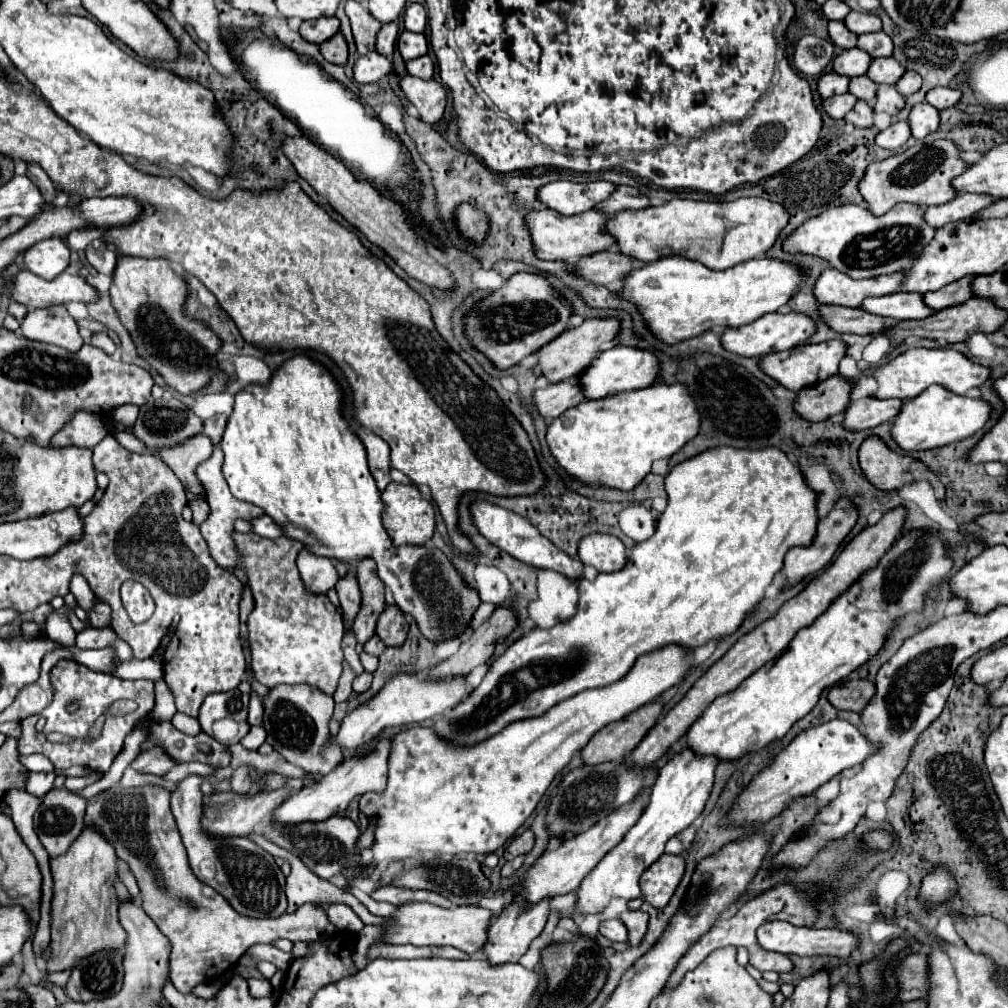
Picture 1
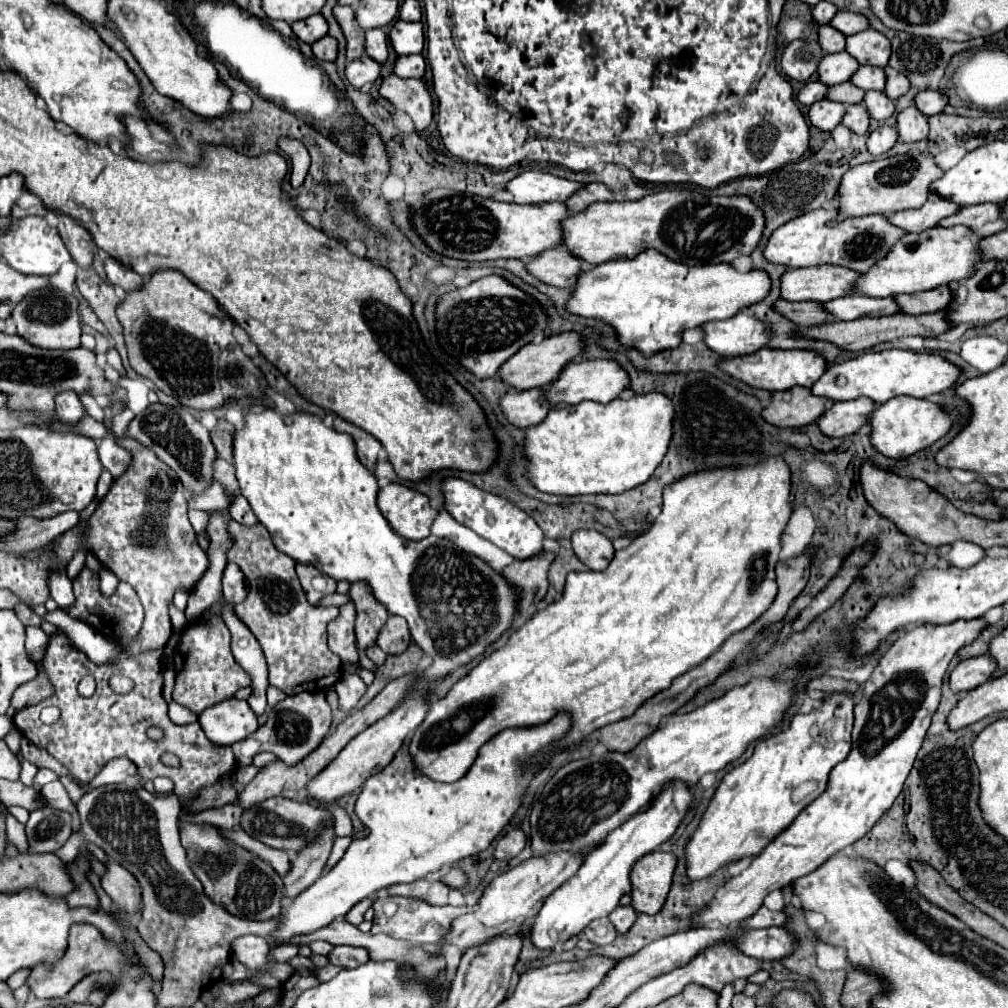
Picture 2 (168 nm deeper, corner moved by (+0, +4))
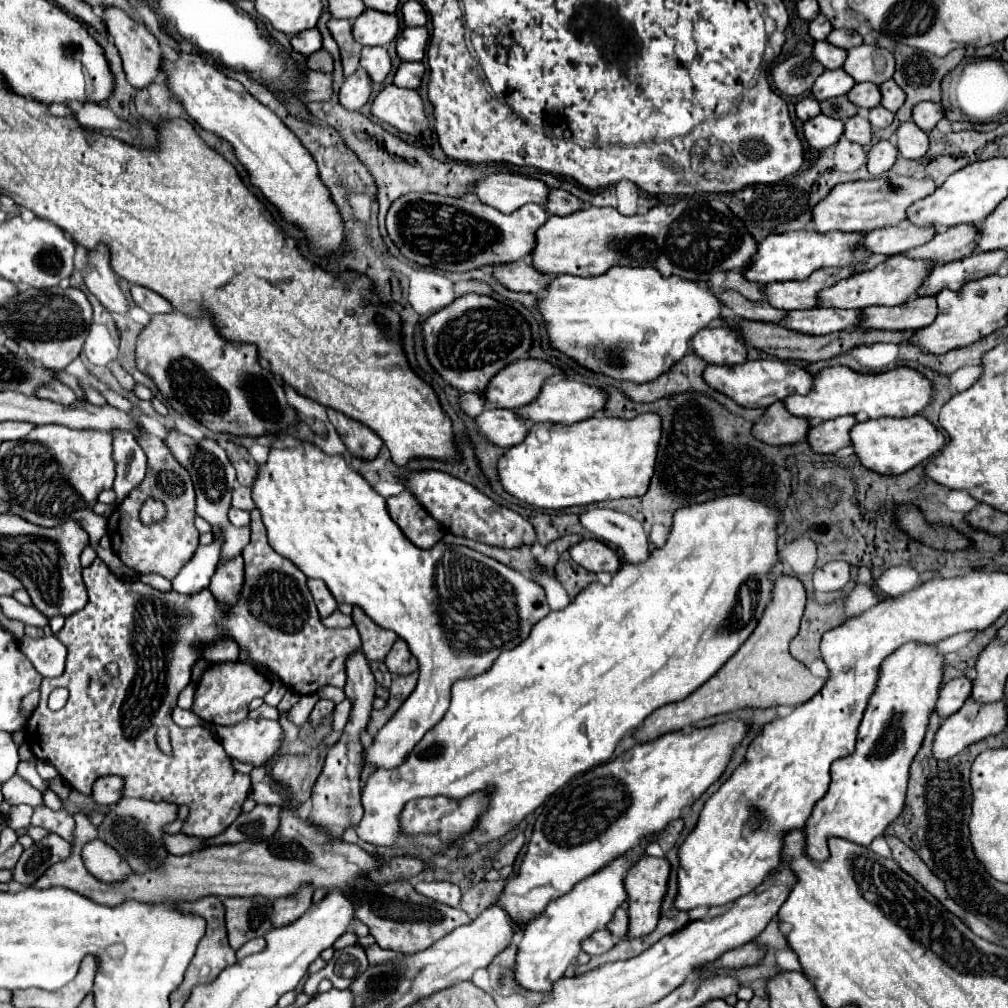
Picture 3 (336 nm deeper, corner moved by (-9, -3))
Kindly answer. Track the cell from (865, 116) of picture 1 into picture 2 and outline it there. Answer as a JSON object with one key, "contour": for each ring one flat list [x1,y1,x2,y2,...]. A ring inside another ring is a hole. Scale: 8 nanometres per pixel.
{"contour":[[858,103,858,105,848,105,842,123,844,123,848,129,852,129,854,133,864,135,864,133,868,133,870,115,866,113,866,107,864,107,862,103]]}

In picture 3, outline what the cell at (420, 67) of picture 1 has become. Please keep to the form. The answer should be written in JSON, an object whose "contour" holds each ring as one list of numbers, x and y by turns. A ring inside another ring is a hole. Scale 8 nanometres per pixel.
{"contour":[[403,62,395,72,393,84,399,88,419,88,423,72,425,66,421,62]]}

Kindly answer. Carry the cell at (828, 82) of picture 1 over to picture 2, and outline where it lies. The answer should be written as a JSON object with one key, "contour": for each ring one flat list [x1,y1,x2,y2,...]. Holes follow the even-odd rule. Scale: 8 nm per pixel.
{"contour":[[814,79,814,81,808,81,806,85,804,85,804,89,798,93,798,101,802,103,802,105,812,105,814,101,820,101,820,99,824,99,826,97,826,85,822,85,822,81,818,81,818,79]]}

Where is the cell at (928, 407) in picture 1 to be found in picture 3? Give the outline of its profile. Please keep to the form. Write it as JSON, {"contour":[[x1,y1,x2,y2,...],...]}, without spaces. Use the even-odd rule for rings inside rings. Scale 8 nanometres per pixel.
{"contour":[[923,416,911,418,883,418,883,420,865,420,851,428,851,446,859,462,875,470,877,474,903,474,923,460,931,458,945,444,943,434,935,430]]}

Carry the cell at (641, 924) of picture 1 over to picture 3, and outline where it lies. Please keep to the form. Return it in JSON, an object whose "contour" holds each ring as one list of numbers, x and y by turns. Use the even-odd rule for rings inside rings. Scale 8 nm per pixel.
{"contour":[[617,908,615,910,615,916,611,918,611,924,607,924,607,930,617,936,617,938,625,938,627,936,627,926,629,926,629,920,627,920,627,912]]}

